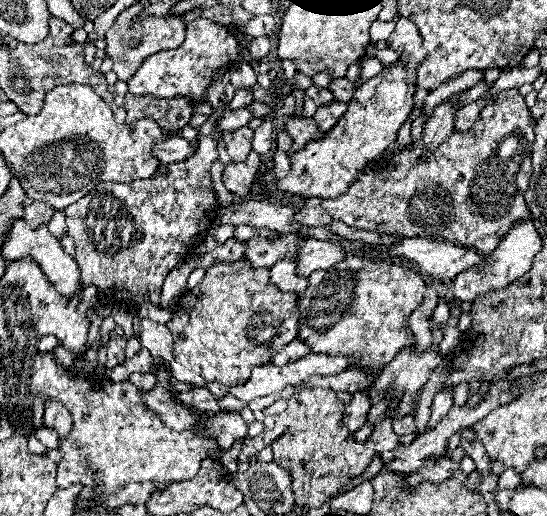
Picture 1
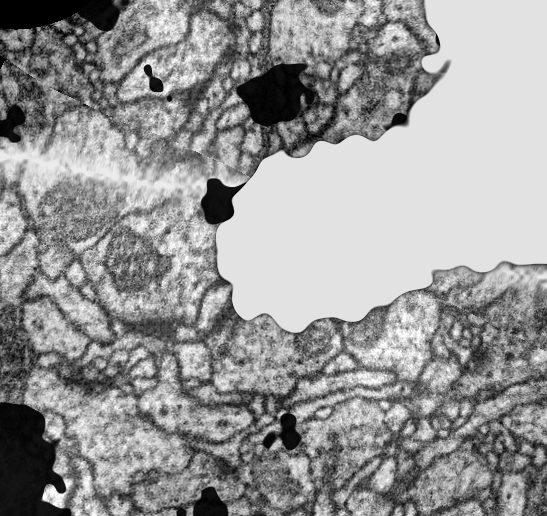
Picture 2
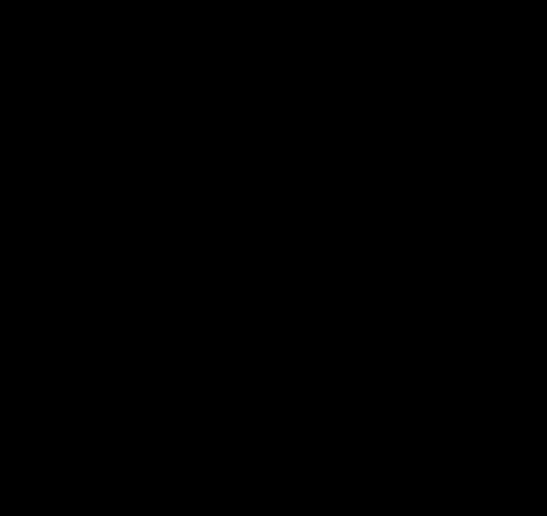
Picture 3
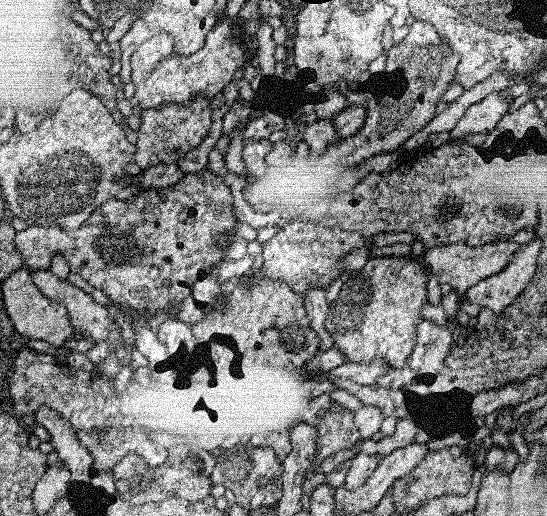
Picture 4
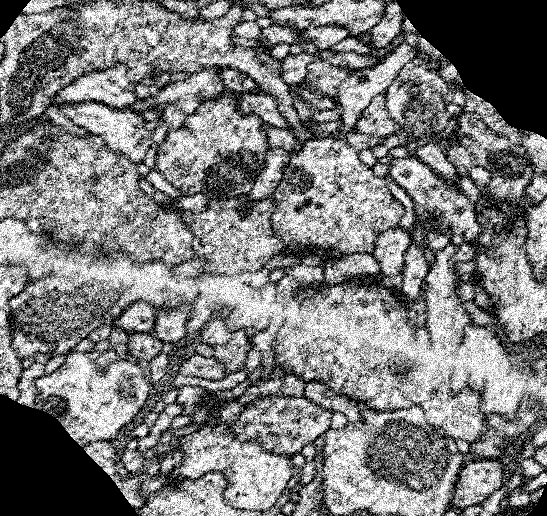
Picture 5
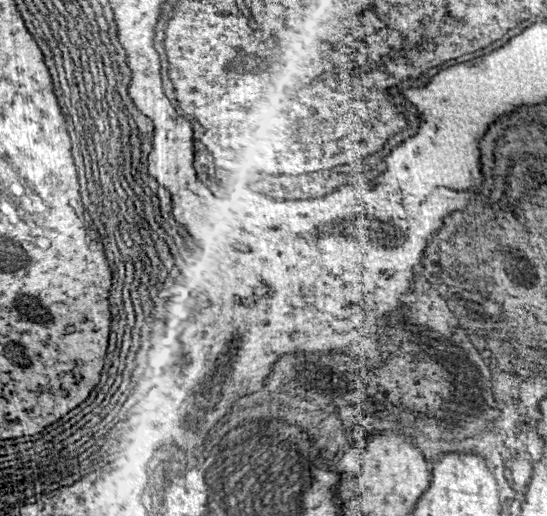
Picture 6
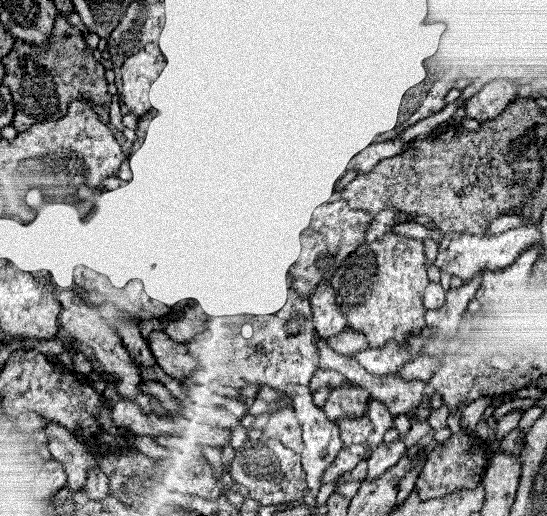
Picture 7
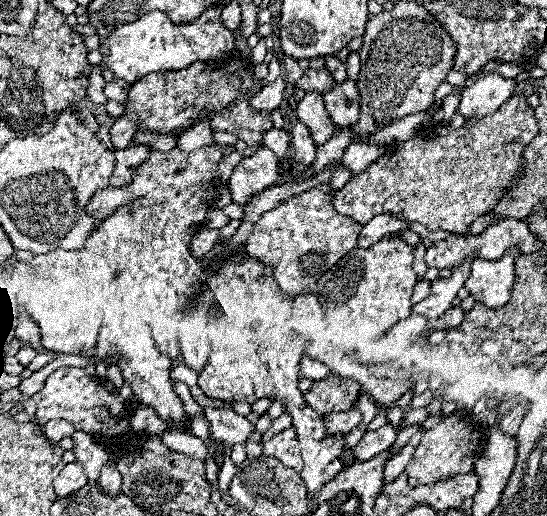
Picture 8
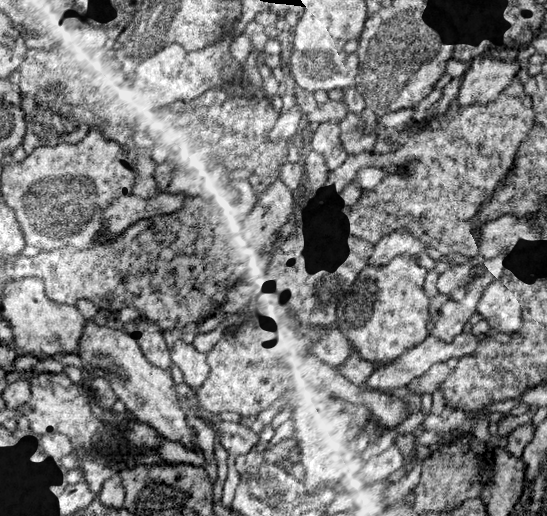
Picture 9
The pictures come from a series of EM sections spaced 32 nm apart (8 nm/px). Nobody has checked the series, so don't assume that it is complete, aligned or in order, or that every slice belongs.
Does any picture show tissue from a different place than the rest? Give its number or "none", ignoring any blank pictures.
6

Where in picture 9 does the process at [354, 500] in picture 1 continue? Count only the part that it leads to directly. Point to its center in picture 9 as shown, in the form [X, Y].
[378, 469]

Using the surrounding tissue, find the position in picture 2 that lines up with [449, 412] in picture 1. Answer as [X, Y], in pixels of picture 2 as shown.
[474, 410]

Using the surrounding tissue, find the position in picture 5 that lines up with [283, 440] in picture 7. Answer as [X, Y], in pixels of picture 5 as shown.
[386, 114]

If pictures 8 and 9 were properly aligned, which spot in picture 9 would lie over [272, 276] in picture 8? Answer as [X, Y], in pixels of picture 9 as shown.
[289, 312]

